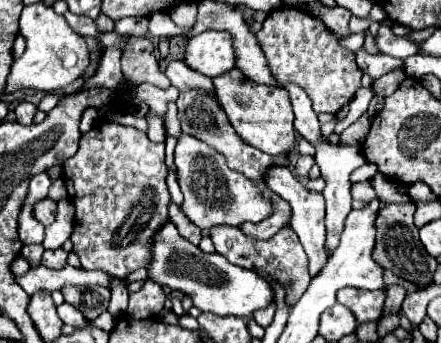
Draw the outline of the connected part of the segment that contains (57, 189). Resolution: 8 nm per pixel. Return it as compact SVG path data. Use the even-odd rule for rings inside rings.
M59 177L59 179L55 179L53 183L51 183L51 187L49 187L49 197L53 199L53 201L61 201L61 199L67 199L67 189L65 189L65 181Z

